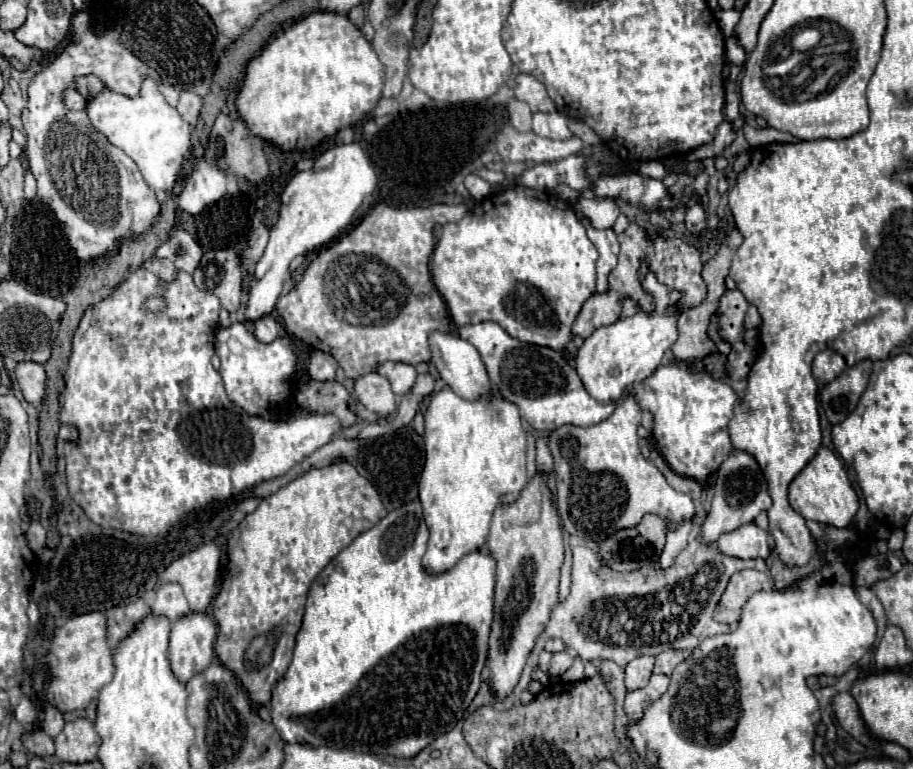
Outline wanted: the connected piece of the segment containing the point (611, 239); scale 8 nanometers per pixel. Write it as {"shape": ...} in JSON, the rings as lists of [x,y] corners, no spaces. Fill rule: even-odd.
{"shape":[[[580,218],[580,222],[586,228],[588,238],[592,240],[592,244],[600,252],[600,258],[596,262],[596,272],[598,272],[598,288],[596,290],[604,292],[608,288],[608,274],[616,266],[616,258],[618,258],[616,232],[612,228],[608,228],[608,230],[596,230],[586,218]]]}

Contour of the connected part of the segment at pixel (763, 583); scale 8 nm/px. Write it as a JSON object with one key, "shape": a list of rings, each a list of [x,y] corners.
{"shape":[[[742,570],[736,572],[720,602],[718,608],[714,610],[714,620],[724,622],[724,624],[736,624],[740,620],[740,610],[742,604],[758,590],[772,590],[774,588],[774,580],[768,572],[760,572],[760,570]]]}

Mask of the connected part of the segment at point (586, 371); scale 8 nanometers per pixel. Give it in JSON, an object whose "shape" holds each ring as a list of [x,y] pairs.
{"shape":[[[652,272],[646,274],[642,284],[650,294],[654,294],[656,310],[652,314],[644,314],[638,310],[632,318],[620,318],[610,326],[596,328],[578,350],[576,372],[586,392],[590,392],[590,396],[594,396],[594,400],[598,402],[606,404],[606,400],[620,400],[630,384],[646,380],[646,376],[650,376],[650,372],[658,368],[662,356],[678,338],[676,302],[682,298],[682,294],[660,284]]]}

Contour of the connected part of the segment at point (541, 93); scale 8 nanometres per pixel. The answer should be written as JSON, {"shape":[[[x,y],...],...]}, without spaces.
{"shape":[[[518,74],[514,94],[518,100],[530,104],[532,112],[556,112],[554,102],[546,94],[546,88],[542,82],[538,82],[534,76]]]}

